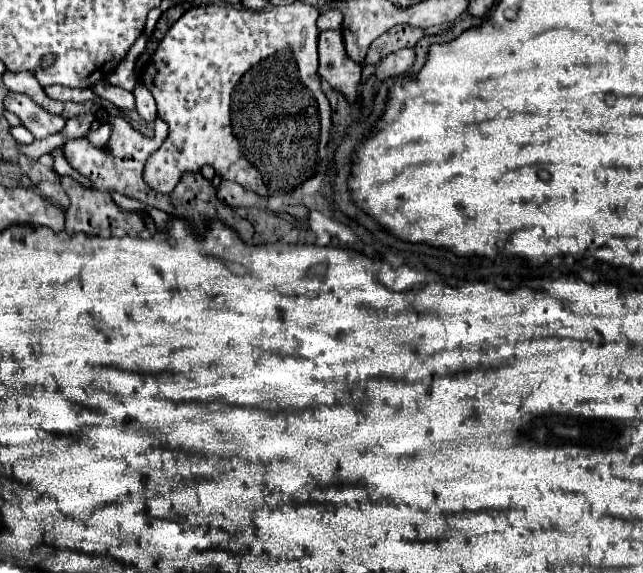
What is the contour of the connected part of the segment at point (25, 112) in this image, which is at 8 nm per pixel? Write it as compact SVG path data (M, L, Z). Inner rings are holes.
M8 93L8 99L4 101L6 109L16 113L22 119L22 125L36 137L42 139L46 135L54 135L58 133L66 119L56 119L54 115L48 115L46 111L40 111L40 107L36 107L36 103L32 103L28 97L24 95L16 95L16 93Z

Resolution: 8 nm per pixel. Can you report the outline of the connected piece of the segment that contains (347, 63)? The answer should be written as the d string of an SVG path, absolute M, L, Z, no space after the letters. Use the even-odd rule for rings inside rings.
M322 31L318 37L320 67L318 75L328 81L328 85L338 91L348 103L356 103L362 67L356 65L344 51L344 41L340 31Z

